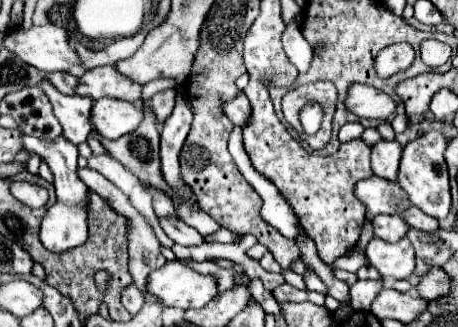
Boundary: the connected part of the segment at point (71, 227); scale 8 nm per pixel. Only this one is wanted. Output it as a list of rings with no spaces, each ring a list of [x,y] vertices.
[[[24,136],[24,148],[40,154],[44,158],[44,162],[50,166],[50,170],[54,174],[56,196],[58,196],[58,202],[52,208],[48,208],[48,212],[42,220],[40,242],[44,244],[46,250],[56,252],[56,254],[66,252],[66,250],[76,248],[76,246],[82,246],[86,242],[86,236],[88,236],[88,228],[86,228],[86,194],[88,194],[88,188],[76,176],[76,168],[78,168],[76,146],[70,144],[70,140],[66,140],[64,136],[58,136],[54,140],[50,140],[50,138],[38,140],[36,136]]]

